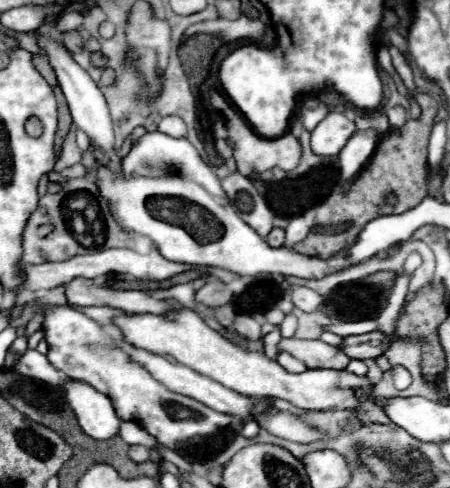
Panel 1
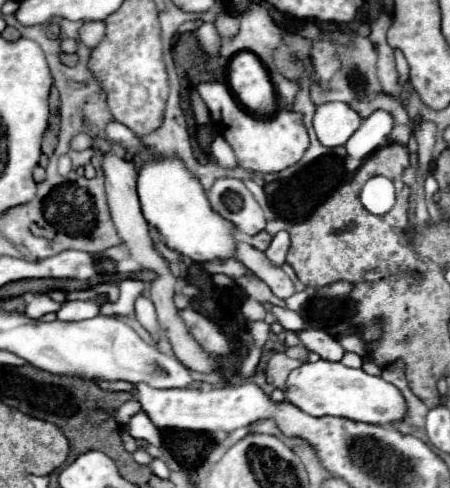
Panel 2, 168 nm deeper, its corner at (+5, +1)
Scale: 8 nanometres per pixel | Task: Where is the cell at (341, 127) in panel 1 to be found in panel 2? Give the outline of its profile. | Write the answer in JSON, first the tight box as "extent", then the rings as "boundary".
{"extent":[313,102,361,146],"boundary":[[[327,102],[317,106],[313,126],[323,146],[343,146],[361,126],[359,114],[345,102]]]}

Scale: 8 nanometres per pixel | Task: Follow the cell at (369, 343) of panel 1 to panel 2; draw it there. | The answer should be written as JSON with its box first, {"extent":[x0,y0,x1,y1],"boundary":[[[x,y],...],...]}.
{"extent":[295,328,343,360],"boundary":[[[309,328],[309,330],[297,330],[295,334],[309,352],[317,352],[323,360],[341,360],[343,358],[341,344],[327,332]]]}

